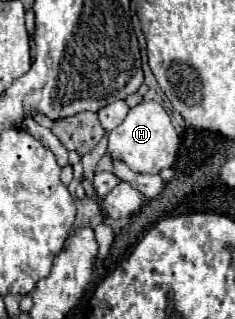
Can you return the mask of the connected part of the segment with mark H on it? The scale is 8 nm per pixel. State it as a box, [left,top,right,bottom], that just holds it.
[109,100,179,174]

